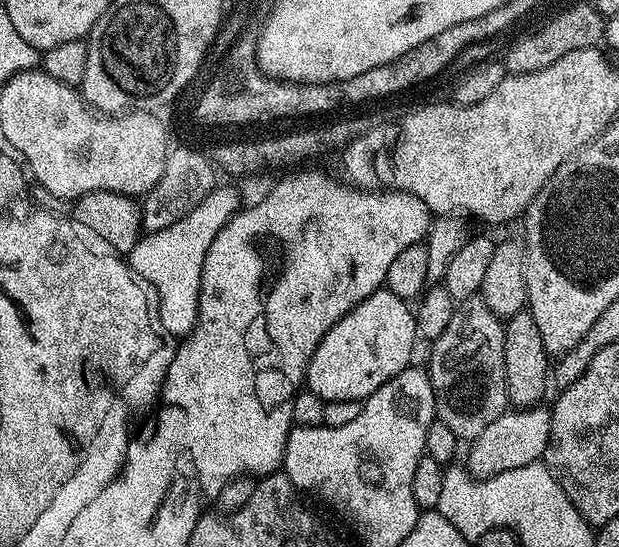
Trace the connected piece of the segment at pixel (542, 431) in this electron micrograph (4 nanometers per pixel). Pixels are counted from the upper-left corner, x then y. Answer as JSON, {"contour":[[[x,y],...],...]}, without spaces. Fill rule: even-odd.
{"contour":[[[546,407],[508,410],[497,422],[485,426],[476,440],[470,441],[465,467],[472,476],[484,480],[505,470],[517,470],[544,459],[551,433],[551,414]]]}

